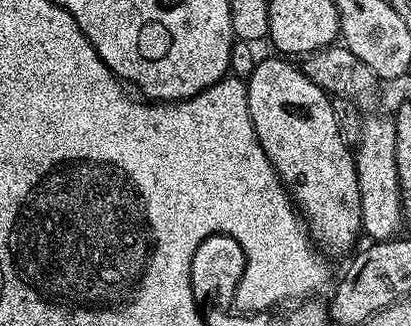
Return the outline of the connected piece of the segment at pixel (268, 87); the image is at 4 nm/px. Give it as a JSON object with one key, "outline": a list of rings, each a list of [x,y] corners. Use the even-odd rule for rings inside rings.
{"outline":[[[262,57],[253,70],[253,75],[247,80],[249,88],[247,100],[255,136],[259,136],[259,144],[263,152],[267,152],[267,160],[271,160],[275,172],[285,183],[296,209],[303,215],[314,243],[330,255],[331,253],[348,255],[358,245],[357,237],[362,237],[363,234],[354,151],[339,132],[330,95],[319,89],[300,65],[292,66],[289,63],[292,61],[288,57],[272,57]]]}

